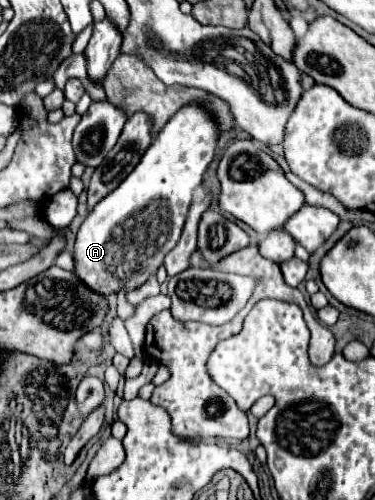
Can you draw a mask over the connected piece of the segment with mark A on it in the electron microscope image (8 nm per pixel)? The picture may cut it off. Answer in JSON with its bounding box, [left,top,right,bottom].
[73,104,219,298]

